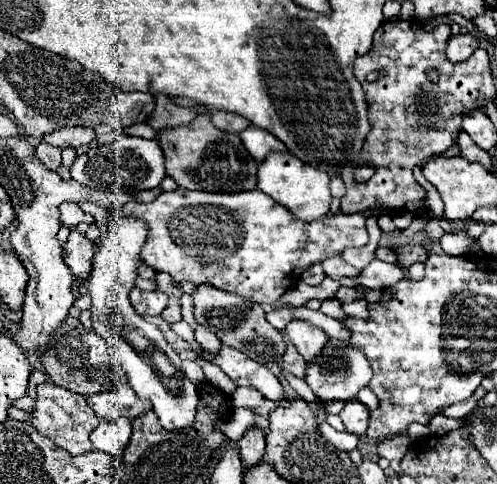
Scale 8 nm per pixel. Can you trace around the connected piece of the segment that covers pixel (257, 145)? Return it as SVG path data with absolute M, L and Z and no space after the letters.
M249 126L245 132L239 134L243 140L243 146L247 148L247 152L261 162L269 152L283 152L287 150L285 144L281 144L281 140L277 140L273 134L269 132L261 132L261 128L253 128Z

